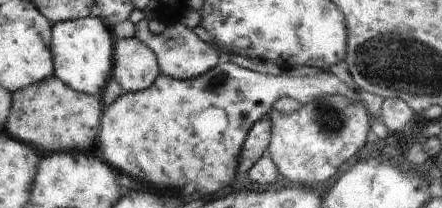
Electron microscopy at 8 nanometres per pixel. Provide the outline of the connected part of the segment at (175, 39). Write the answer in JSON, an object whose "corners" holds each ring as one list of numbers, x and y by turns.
{"corners":[[145,22,136,24,135,37,155,52,157,62,159,62,160,74,171,76,176,80,188,80,202,76,218,66,219,56,217,56,215,45,209,45,203,42,191,28,185,24,175,25,167,22,167,26,161,34,152,34,147,28]]}

